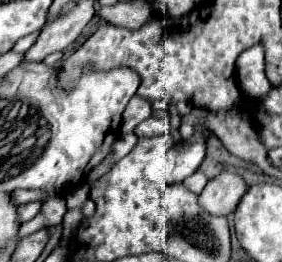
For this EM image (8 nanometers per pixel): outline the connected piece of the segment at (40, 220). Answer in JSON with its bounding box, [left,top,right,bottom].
[19,196,67,239]

